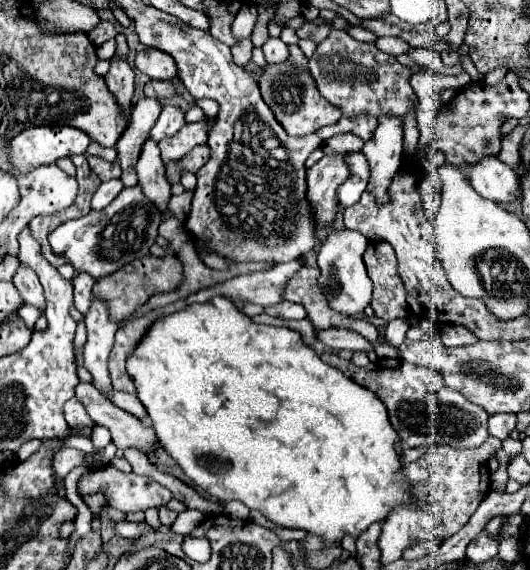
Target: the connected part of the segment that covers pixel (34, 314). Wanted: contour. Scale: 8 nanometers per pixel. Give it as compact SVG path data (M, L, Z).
M24 306L20 312L18 312L18 316L26 322L26 326L28 328L34 328L34 324L36 324L36 320L42 316L42 312L36 308L36 306Z

